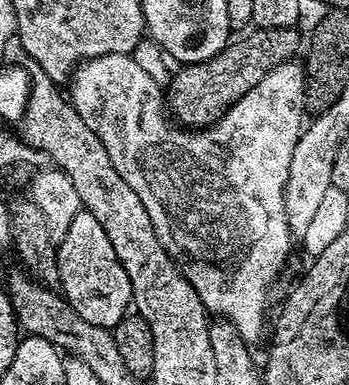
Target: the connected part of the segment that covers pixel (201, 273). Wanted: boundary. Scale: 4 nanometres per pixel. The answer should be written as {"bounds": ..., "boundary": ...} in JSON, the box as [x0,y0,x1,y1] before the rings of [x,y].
{"bounds":[69,54,305,340],"boundary":[[[105,54],[84,60],[69,77],[70,102],[77,114],[81,114],[85,126],[89,126],[89,130],[101,138],[105,150],[109,150],[113,170],[129,182],[133,194],[141,198],[141,206],[149,210],[159,239],[191,263],[182,265],[183,275],[197,290],[208,313],[237,326],[243,340],[259,340],[263,327],[269,324],[267,303],[271,300],[271,287],[291,252],[293,233],[285,210],[285,186],[289,162],[293,162],[293,146],[297,146],[299,134],[305,127],[304,65],[298,62],[278,64],[216,124],[192,130],[169,118],[164,89],[161,84],[159,88],[158,82],[135,58],[131,54]]]}

